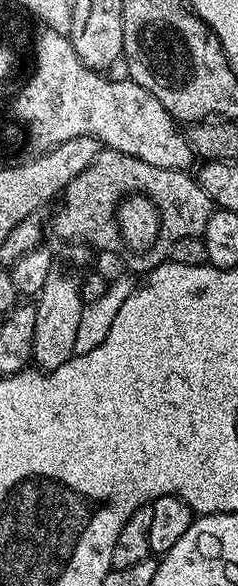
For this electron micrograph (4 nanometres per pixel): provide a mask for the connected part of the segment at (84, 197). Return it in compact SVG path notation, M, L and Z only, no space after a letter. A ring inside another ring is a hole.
M100 150L89 167L69 181L61 192L63 204L56 209L55 216L51 219L51 227L57 238L67 239L63 241L82 241L99 251L117 253L128 272L152 271L170 256L173 241L181 241L181 237L202 236L211 216L211 198L205 193L198 178L191 176L190 179L189 175L186 170L157 168L125 153Z

